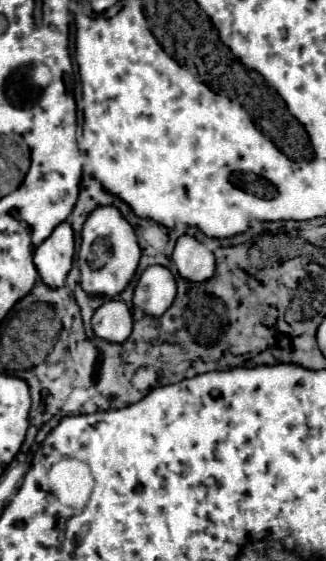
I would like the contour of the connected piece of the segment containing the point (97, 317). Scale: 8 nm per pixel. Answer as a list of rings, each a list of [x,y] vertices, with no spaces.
[[[107,301],[93,315],[93,333],[111,343],[123,343],[131,335],[133,319],[123,301]]]

